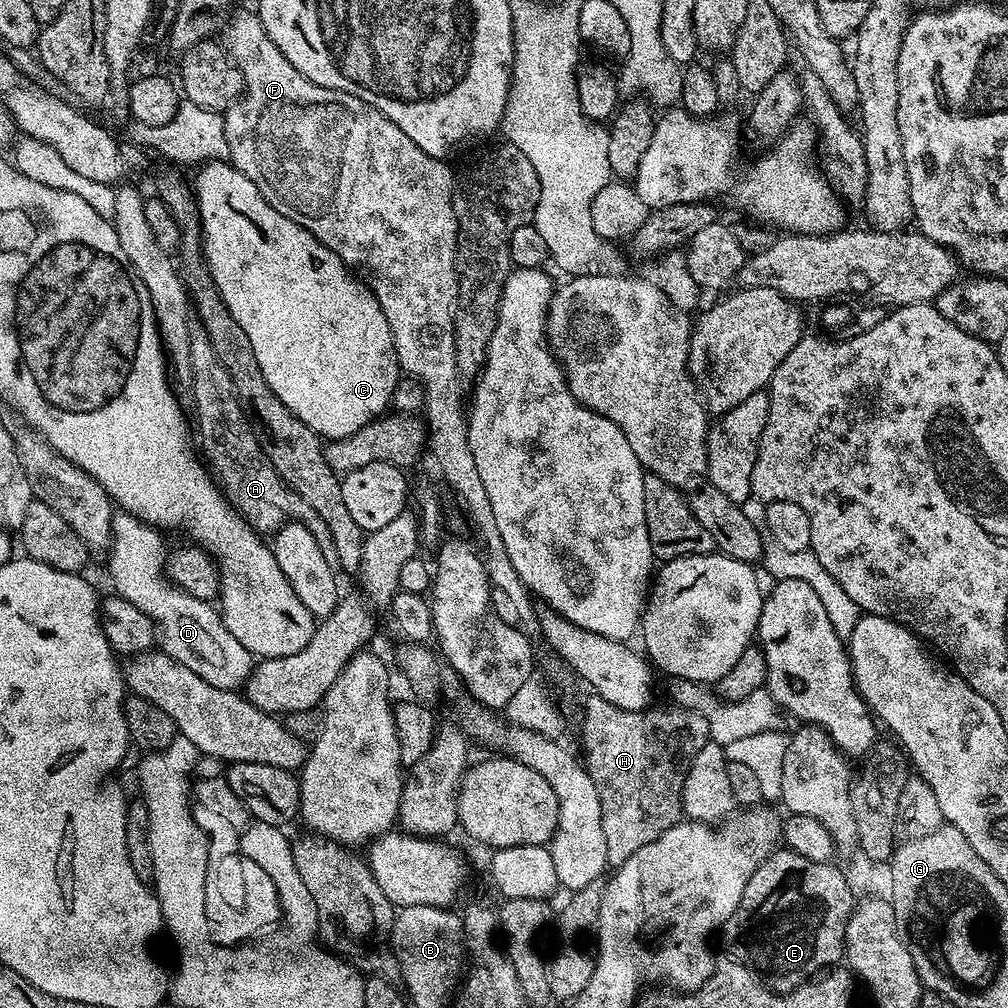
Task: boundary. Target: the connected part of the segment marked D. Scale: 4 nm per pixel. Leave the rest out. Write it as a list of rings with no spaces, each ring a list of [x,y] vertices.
[[[120,510],[113,515],[112,543],[106,559],[116,587],[113,588],[115,595],[126,598],[130,606],[138,606],[152,620],[159,647],[170,658],[186,666],[186,670],[194,670],[210,686],[239,689],[252,675],[252,653],[226,630],[219,611],[209,601],[186,594],[166,582],[166,547],[159,535],[163,536],[153,525],[143,524],[129,512]]]

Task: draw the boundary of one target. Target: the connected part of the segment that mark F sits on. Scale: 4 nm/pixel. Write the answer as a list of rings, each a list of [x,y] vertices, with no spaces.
[[[255,11],[238,13],[226,28],[227,24],[223,29],[222,47],[244,75],[244,91],[240,99],[223,113],[227,159],[246,174],[254,186],[258,186],[262,198],[266,198],[278,214],[286,214],[290,222],[298,222],[298,226],[310,230],[318,242],[325,244],[331,252],[338,254],[341,262],[355,270],[378,298],[388,319],[400,371],[413,376],[424,390],[422,412],[430,437],[430,456],[432,452],[445,482],[464,506],[480,539],[484,569],[492,584],[494,610],[502,622],[522,632],[535,633],[538,610],[532,606],[533,597],[522,578],[518,578],[510,554],[506,554],[502,534],[498,534],[498,522],[494,522],[494,510],[490,510],[490,497],[486,494],[486,486],[482,486],[478,466],[474,466],[474,454],[470,454],[466,412],[460,409],[460,396],[456,393],[458,377],[452,314],[458,294],[458,222],[452,205],[453,169],[448,169],[444,160],[426,154],[422,146],[414,146],[414,142],[410,142],[386,114],[362,102],[360,96],[318,86],[294,70],[286,54],[282,54],[282,50],[274,46],[270,34],[266,34],[266,26],[262,26]]]

